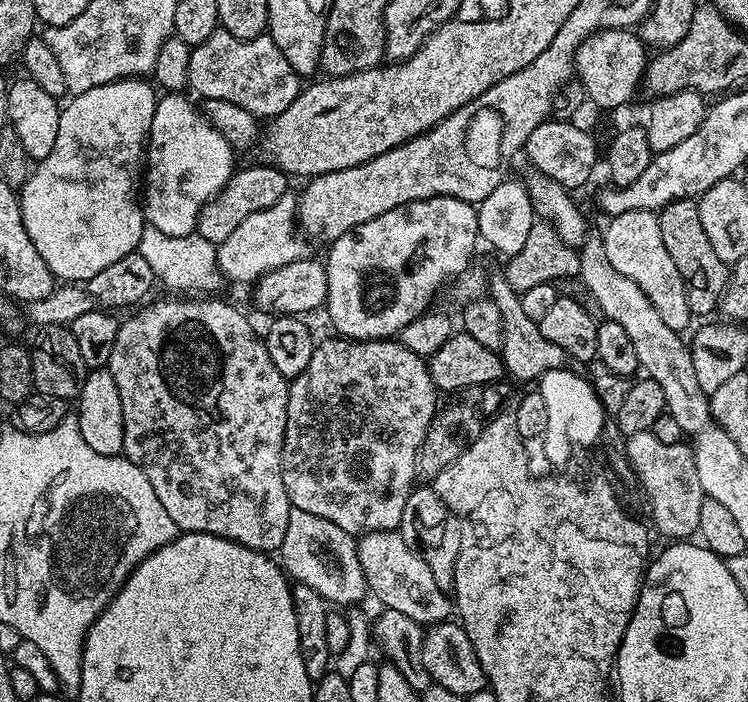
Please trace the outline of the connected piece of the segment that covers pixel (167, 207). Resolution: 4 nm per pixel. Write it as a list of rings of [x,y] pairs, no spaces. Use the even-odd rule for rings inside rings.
[[[170,92],[156,101],[146,145],[146,171],[142,176],[144,219],[151,227],[171,236],[196,232],[200,211],[227,186],[234,171],[234,146],[187,100],[187,95]]]

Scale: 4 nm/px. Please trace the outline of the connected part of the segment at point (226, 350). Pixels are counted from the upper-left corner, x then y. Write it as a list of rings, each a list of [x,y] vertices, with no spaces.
[[[220,298],[172,299],[176,300],[156,300],[153,304],[145,303],[136,310],[141,312],[133,311],[133,316],[121,323],[118,338],[114,338],[114,354],[110,354],[107,369],[113,375],[122,402],[125,432],[123,455],[130,462],[134,462],[134,466],[138,466],[142,474],[146,474],[146,478],[150,478],[150,486],[154,486],[158,502],[162,502],[166,514],[174,518],[181,533],[205,532],[221,536],[223,540],[232,540],[235,544],[252,548],[256,552],[275,553],[282,546],[287,518],[293,508],[288,502],[286,486],[282,482],[282,446],[288,417],[289,381],[282,374],[278,374],[274,362],[270,362],[268,347],[265,346],[261,333],[258,334],[252,329],[251,322],[234,305],[227,304],[224,300],[216,300]]]

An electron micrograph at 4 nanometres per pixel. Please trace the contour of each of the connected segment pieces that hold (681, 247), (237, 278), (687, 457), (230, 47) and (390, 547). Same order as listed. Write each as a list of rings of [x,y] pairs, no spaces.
[[[695,199],[672,201],[658,212],[662,242],[666,242],[666,250],[670,250],[670,258],[674,258],[674,266],[678,266],[678,274],[682,274],[682,282],[686,286],[686,302],[690,302],[693,317],[708,318],[720,306],[720,295],[728,285],[729,265],[714,254],[714,246],[710,246],[710,238],[706,238],[706,230],[702,230],[702,222],[698,218],[698,203]]]
[[[292,194],[278,198],[274,206],[266,206],[266,210],[258,210],[250,214],[250,218],[245,218],[234,229],[234,234],[230,234],[230,238],[226,238],[226,242],[217,247],[216,261],[225,281],[233,280],[236,284],[251,285],[271,271],[278,270],[278,266],[303,260],[309,255],[309,245],[298,235],[297,203],[297,197]]]
[[[652,431],[639,432],[623,441],[622,451],[627,456],[644,496],[652,511],[656,528],[672,542],[684,542],[695,537],[700,531],[698,513],[705,500],[704,491],[698,482],[698,470],[694,466],[694,454],[687,443],[667,444],[658,442]]]
[[[219,27],[210,38],[206,38],[206,42],[193,47],[187,87],[204,96],[205,101],[234,102],[234,106],[242,106],[242,110],[251,116],[273,118],[298,98],[302,78],[292,69],[290,62],[286,62],[286,54],[278,50],[271,36],[265,34],[253,40],[239,40]]]
[[[399,531],[366,532],[359,537],[357,554],[365,571],[367,591],[378,594],[385,608],[398,610],[406,618],[414,618],[421,626],[443,624],[453,615],[454,604],[430,574],[430,566],[400,536]]]

